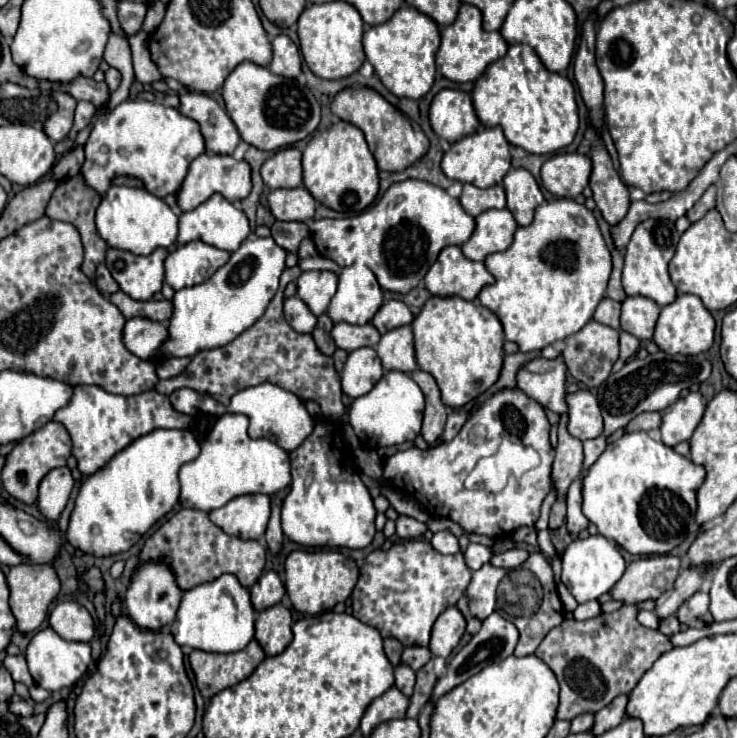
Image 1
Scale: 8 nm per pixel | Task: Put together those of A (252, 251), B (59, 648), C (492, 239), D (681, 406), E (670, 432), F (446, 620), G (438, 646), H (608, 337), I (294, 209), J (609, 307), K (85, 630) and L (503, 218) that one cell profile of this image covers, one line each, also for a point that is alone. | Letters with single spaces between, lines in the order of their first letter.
A
B
C L
D E
F G
H
I
J
K

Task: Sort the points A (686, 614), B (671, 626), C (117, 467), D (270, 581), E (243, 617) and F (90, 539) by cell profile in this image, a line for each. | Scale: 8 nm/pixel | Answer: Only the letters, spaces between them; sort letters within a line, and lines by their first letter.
A
B
C F
D
E

